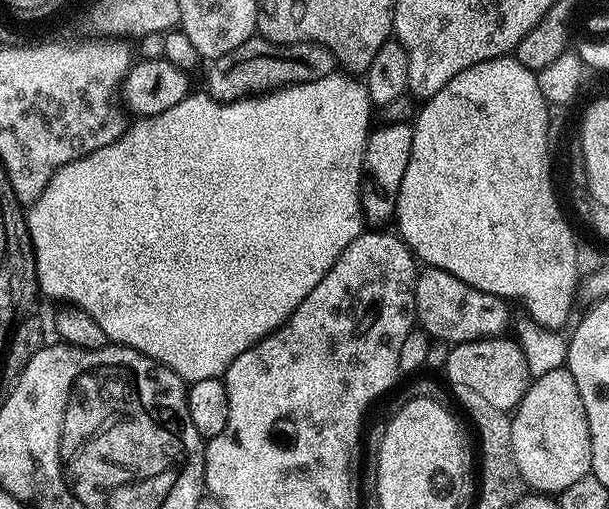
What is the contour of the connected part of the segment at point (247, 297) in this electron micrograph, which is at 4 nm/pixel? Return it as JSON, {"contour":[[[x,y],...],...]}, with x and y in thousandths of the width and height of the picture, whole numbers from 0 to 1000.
{"contour":[[[552,138],[514,161],[473,165],[468,173],[411,185],[392,196],[353,196],[338,179],[320,177],[291,200],[291,208],[278,208],[278,216],[264,216],[256,228],[227,234],[192,279],[166,287],[166,295],[153,295],[153,303],[87,342],[80,365],[74,365],[59,401],[48,409],[44,442],[57,485],[66,576],[84,589],[105,589],[105,599],[146,617],[146,625],[172,648],[181,674],[217,684],[269,715],[302,750],[365,741],[389,695],[433,668],[478,623],[481,609],[514,578],[514,562],[540,538],[567,483],[599,452],[596,312],[603,271],[612,257],[609,218],[612,206],[601,163],[588,147]]]}

